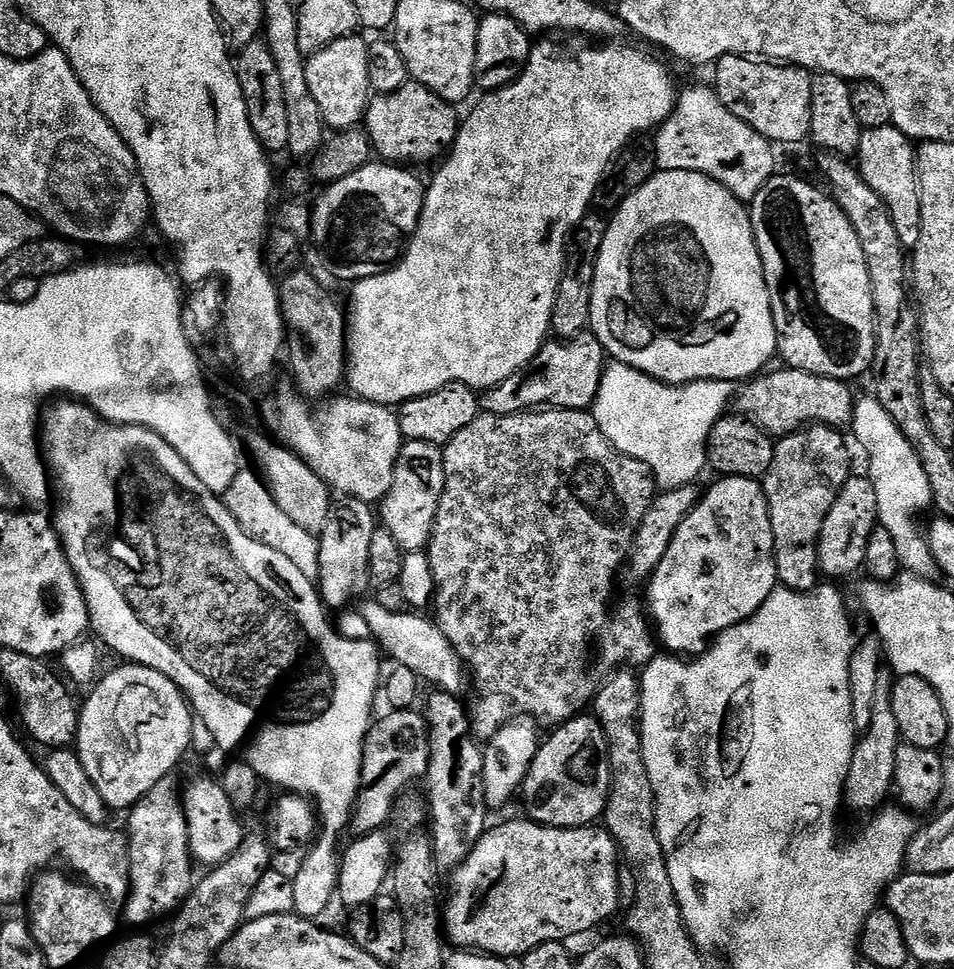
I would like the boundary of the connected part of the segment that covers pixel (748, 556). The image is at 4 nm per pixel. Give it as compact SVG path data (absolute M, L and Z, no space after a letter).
M726 476L715 482L717 484L709 492L701 495L690 514L686 514L666 554L662 554L662 562L658 562L646 585L646 608L654 621L655 635L662 648L664 643L665 653L681 658L695 658L707 652L711 641L749 620L778 586L774 566L774 530L770 526L770 510L763 483L745 476Z

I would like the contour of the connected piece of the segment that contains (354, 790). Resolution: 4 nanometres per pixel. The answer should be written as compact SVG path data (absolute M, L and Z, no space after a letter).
M60 398L55 402L49 403L42 412L42 455L50 469L51 479L54 481L54 504L56 500L56 512L54 511L54 523L56 526L56 533L60 536L60 545L64 548L66 558L72 567L72 573L76 575L76 580L80 583L80 589L84 591L84 597L88 603L88 615L90 617L90 628L93 633L97 632L100 635L99 643L105 644L108 648L113 648L118 655L124 656L125 661L133 664L141 664L147 668L158 670L162 674L166 674L166 678L170 678L175 682L180 691L184 693L193 713L198 717L199 723L203 727L208 728L210 734L215 740L215 747L217 749L225 748L228 752L241 752L243 763L249 764L251 768L260 776L261 781L272 784L281 784L284 787L283 791L288 794L295 794L305 798L311 798L314 801L315 811L318 813L318 835L315 837L314 843L307 849L308 857L304 860L304 865L294 873L293 888L294 888L294 908L295 915L303 916L304 919L315 921L316 916L320 916L328 908L328 903L334 900L338 892L338 848L336 852L336 843L340 840L340 835L346 832L346 829L352 823L352 807L356 805L356 797L360 794L360 771L362 770L362 750L364 749L364 739L368 733L370 725L373 723L374 715L372 716L372 703L375 702L376 696L378 700L378 689L382 684L382 671L380 672L380 660L382 661L382 653L375 640L354 641L346 638L337 632L333 621L328 621L329 613L326 611L324 601L320 598L317 585L310 578L298 570L293 562L290 562L285 555L280 554L278 550L271 549L262 541L256 540L251 536L235 520L232 513L229 512L223 501L211 492L205 492L204 487L196 478L194 472L190 470L190 466L186 466L186 462L182 458L182 454L178 454L178 450L174 450L174 446L170 446L168 442L161 438L158 434L154 434L154 430L143 428L142 426L134 426L133 424L112 424L108 420L102 419L93 408L88 407L87 404L74 400L71 398Z

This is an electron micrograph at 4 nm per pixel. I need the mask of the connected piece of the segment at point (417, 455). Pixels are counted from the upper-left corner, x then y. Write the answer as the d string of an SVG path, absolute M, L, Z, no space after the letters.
M407 441L400 450L394 482L390 482L390 490L378 505L379 523L390 530L394 542L398 542L403 552L423 552L427 549L445 482L443 451L430 442Z

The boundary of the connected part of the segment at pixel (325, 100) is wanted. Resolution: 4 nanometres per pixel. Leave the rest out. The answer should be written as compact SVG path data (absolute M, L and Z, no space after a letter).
M353 34L343 36L341 40L335 40L330 46L320 48L317 52L313 52L307 57L304 66L306 70L306 86L310 88L310 94L314 96L314 102L318 104L318 110L329 129L354 128L364 119L364 112L368 108L370 99L370 78L366 74L368 45L369 41L367 39L363 40L360 34Z

